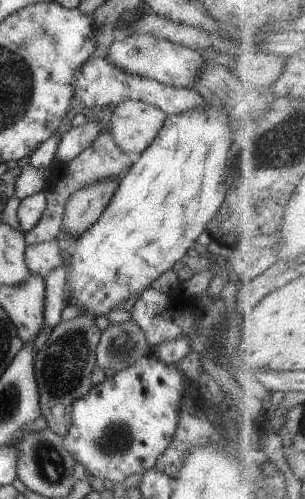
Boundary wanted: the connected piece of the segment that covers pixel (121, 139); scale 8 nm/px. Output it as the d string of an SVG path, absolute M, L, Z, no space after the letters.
M126 100L115 107L109 133L121 152L136 158L155 140L165 119L165 113L157 107Z

